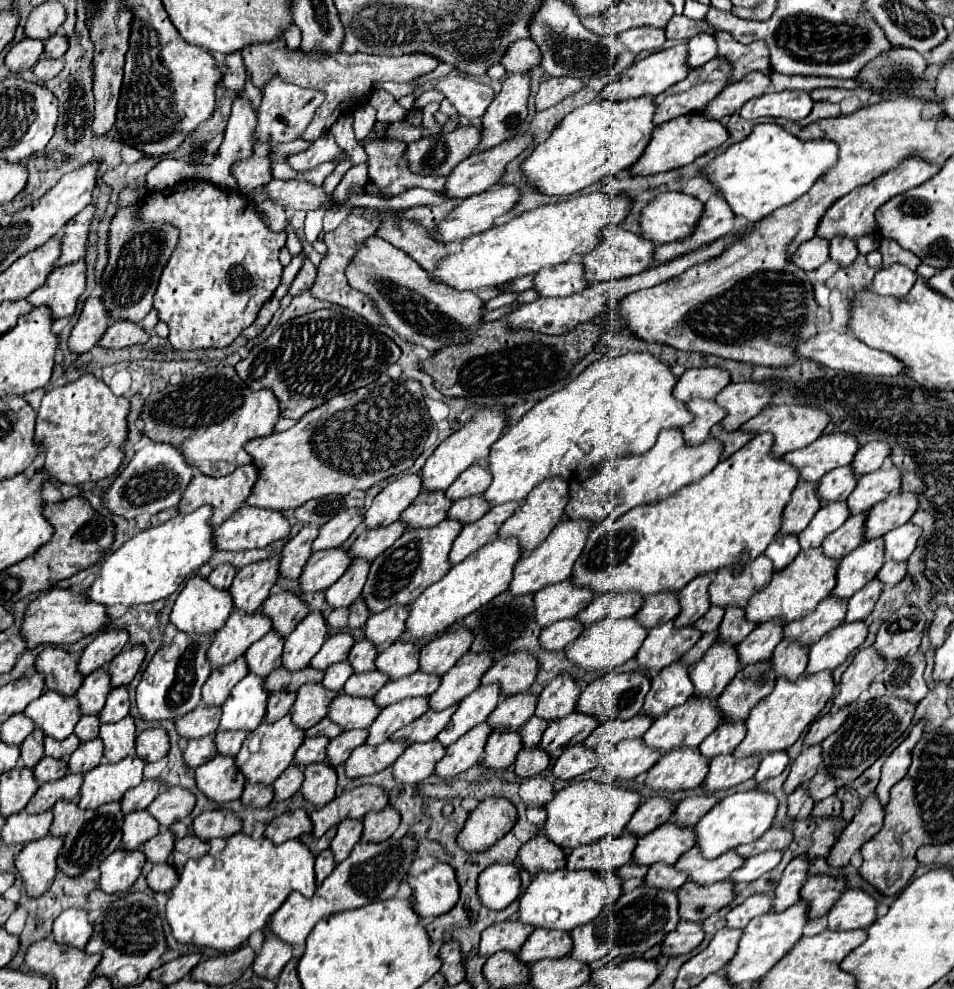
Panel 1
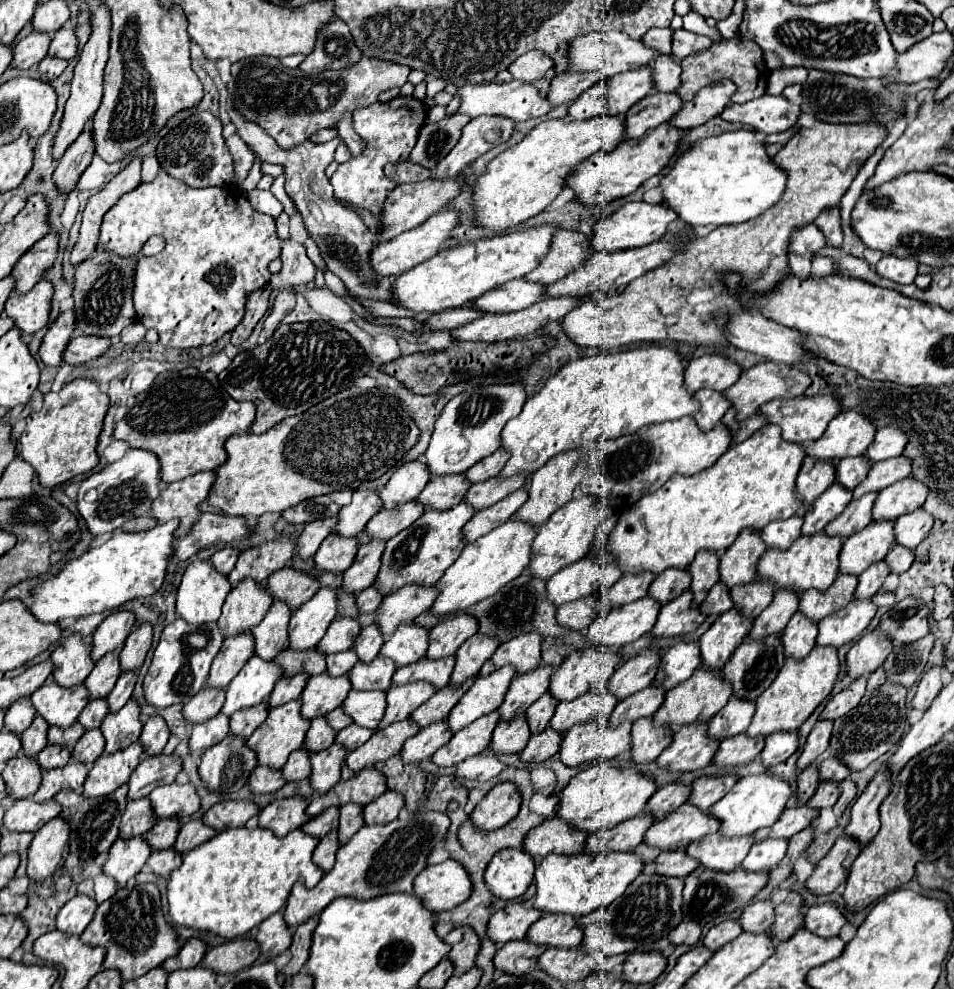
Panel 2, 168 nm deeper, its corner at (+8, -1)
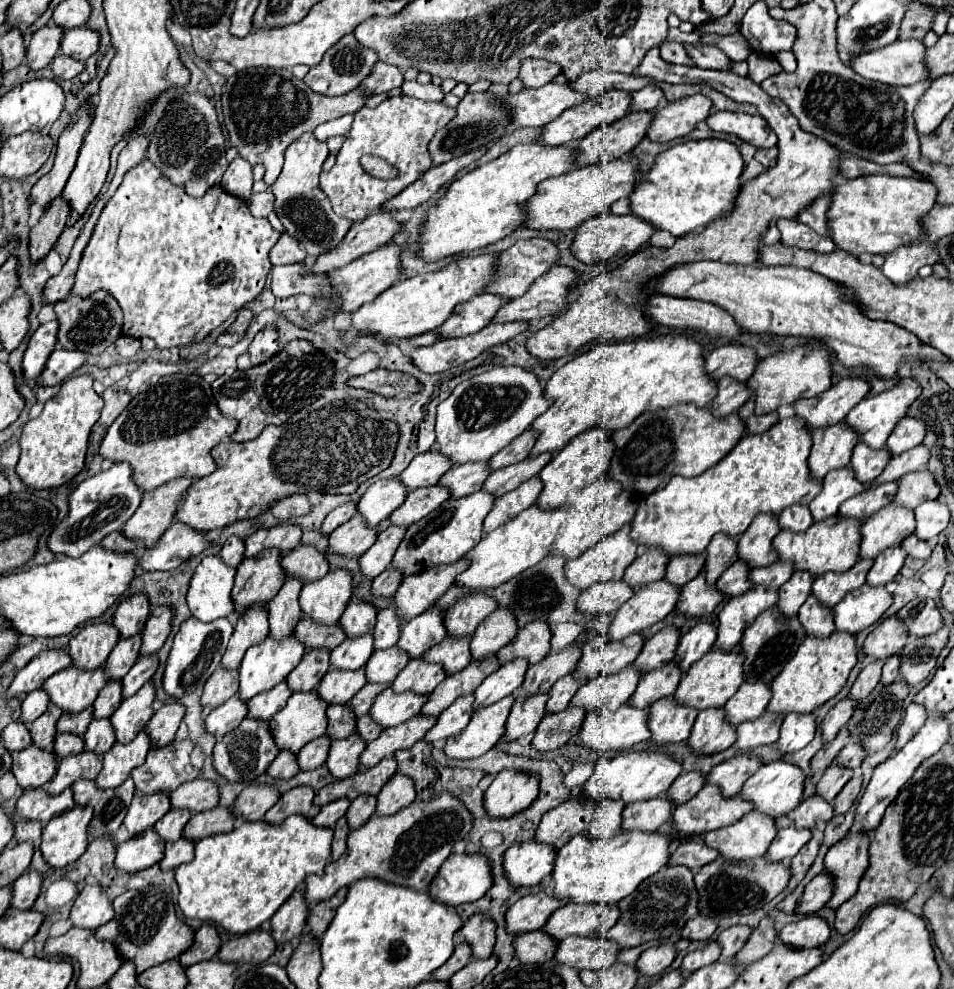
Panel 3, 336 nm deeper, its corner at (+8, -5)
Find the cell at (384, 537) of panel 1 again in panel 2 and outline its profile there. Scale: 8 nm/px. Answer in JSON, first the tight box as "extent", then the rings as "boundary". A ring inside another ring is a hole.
{"extent":[365,500,425,540],"boundary":[[[417,500],[405,502],[395,508],[383,508],[379,514],[375,514],[369,520],[365,530],[369,532],[371,538],[391,540],[401,530],[409,528],[411,522],[415,522],[423,512],[425,512],[425,506],[421,506],[421,502],[417,502]]]}

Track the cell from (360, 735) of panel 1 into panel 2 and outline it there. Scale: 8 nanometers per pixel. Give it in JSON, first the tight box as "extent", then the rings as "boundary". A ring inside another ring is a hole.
{"extent":[337,724,373,750],"boundary":[[[351,724],[351,726],[347,726],[345,730],[341,730],[341,732],[337,734],[337,742],[341,742],[347,750],[355,750],[355,748],[359,748],[371,734],[373,734],[373,730],[361,728],[361,726],[357,726],[357,724]]]}

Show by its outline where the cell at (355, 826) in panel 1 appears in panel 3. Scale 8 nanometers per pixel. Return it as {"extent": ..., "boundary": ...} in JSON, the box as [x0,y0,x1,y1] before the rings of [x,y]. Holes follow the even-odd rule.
{"extent":[345,796,375,832],"boundary":[[[361,796],[361,798],[355,798],[345,814],[347,818],[347,826],[349,826],[349,832],[357,830],[359,826],[363,826],[371,814],[375,812],[375,796]]]}

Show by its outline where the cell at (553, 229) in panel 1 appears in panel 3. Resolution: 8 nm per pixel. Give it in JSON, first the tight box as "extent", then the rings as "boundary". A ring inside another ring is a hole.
{"extent":[345,252,501,342],"boundary":[[[497,252],[479,254],[471,258],[467,256],[455,262],[457,272],[445,266],[437,272],[417,274],[413,278],[399,280],[395,286],[381,292],[373,302],[367,302],[365,306],[353,312],[353,324],[345,334],[347,342],[351,342],[353,336],[359,332],[373,332],[379,334],[385,342],[393,342],[395,338],[409,338],[435,330],[449,318],[449,314],[455,310],[457,304],[467,302],[477,294],[483,294],[499,278],[499,270],[497,270],[499,258],[501,256]]]}

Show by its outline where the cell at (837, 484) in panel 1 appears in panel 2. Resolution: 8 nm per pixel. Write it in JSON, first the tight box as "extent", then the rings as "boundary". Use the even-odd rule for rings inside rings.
{"extent":[837,454,871,490],"boundary":[[[865,454],[857,458],[843,458],[837,464],[837,482],[853,490],[857,484],[861,484],[861,480],[865,480],[869,468],[871,468],[871,462],[869,458],[865,458]]]}

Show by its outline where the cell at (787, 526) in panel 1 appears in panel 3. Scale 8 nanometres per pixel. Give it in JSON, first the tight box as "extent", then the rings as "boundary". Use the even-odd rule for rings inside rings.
{"extent":[809,422,857,480],"boundary":[[[841,422],[829,428],[813,430],[813,448],[809,454],[811,478],[823,480],[831,470],[845,468],[855,444],[857,434],[849,434]]]}

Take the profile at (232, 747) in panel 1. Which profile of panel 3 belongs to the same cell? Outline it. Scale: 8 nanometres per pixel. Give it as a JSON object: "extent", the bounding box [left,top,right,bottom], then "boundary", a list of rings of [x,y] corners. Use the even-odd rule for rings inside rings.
{"extent":[247,682,291,720],"boundary":[[[281,682],[281,686],[275,686],[273,690],[269,690],[269,694],[257,694],[257,698],[251,698],[247,702],[247,718],[271,720],[273,714],[277,714],[281,710],[281,706],[285,706],[289,696],[291,696],[291,692],[285,686],[285,682]]]}

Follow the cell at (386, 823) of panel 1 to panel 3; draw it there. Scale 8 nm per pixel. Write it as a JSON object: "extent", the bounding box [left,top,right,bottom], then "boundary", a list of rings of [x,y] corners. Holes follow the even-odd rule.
{"extent":[377,774,415,816],"boundary":[[[395,774],[377,794],[377,816],[391,816],[397,814],[397,810],[409,806],[415,800],[415,788],[411,778]]]}

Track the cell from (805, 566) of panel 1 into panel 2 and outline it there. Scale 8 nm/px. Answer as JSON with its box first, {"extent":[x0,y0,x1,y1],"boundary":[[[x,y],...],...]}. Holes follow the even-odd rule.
{"extent":[759,532,843,594],"boundary":[[[817,532],[815,536],[799,536],[789,550],[765,550],[759,562],[759,576],[775,582],[777,588],[793,588],[797,594],[817,588],[829,588],[839,576],[839,552],[843,546],[843,538],[827,536],[825,532]]]}

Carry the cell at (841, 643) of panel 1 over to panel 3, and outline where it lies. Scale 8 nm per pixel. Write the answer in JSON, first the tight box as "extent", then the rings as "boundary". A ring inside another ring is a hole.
{"extent":[833,586,891,634],"boundary":[[[861,586],[861,590],[853,590],[849,598],[843,598],[833,608],[833,622],[837,632],[859,634],[861,630],[873,626],[883,612],[891,606],[891,594],[887,588],[871,588]]]}

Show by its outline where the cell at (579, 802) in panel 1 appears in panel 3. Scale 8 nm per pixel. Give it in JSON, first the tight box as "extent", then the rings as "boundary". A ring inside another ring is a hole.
{"extent":[581,750,681,806],"boundary":[[[659,750],[625,752],[613,758],[599,758],[593,774],[581,788],[581,800],[601,804],[605,798],[611,798],[611,800],[621,800],[625,806],[641,800],[653,800],[667,792],[667,788],[673,784],[679,772],[681,766],[673,762],[669,754],[663,754]]]}

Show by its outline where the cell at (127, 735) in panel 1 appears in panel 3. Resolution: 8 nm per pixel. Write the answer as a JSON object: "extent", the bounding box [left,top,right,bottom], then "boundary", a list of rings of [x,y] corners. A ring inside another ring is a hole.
{"extent":[111,682,155,744],"boundary":[[[147,682],[135,696],[125,698],[121,702],[121,706],[111,716],[117,742],[129,744],[143,730],[143,726],[153,716],[153,708],[151,708],[153,700],[155,700],[155,688],[151,682]]]}

